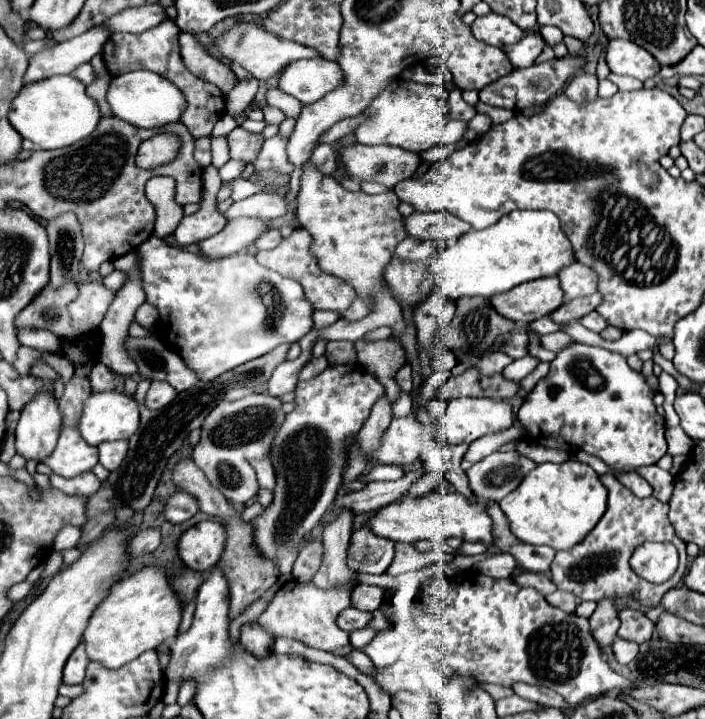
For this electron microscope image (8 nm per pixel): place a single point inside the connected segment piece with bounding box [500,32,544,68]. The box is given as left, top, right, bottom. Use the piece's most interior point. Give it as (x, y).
(523, 53)

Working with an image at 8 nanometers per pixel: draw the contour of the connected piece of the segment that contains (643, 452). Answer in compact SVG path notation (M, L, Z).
M572 342L550 362L550 372L532 388L532 392L528 392L516 418L526 430L526 438L534 444L564 452L584 450L616 472L636 472L640 466L656 464L666 454L666 424L658 416L652 398L654 390L646 384L640 372L634 372L626 364L626 356L600 346Z

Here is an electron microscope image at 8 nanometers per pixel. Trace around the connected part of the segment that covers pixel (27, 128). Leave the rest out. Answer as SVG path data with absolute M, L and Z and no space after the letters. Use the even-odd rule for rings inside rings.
M68 74L28 84L14 98L8 118L10 124L20 132L20 136L32 140L36 148L54 150L54 148L66 148L90 136L96 130L96 124L100 122L102 114L96 100L86 94L86 84Z

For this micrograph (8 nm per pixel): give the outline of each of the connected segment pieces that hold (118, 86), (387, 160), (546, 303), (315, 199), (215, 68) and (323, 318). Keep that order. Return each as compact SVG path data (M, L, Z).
M134 70L134 72L112 78L110 88L108 88L108 104L114 116L126 120L132 126L160 128L164 124L180 122L186 100L184 100L184 94L160 74L150 72L150 70Z
M344 146L338 154L350 178L380 182L394 188L398 182L408 180L420 166L420 156L396 146Z
M558 276L538 278L524 282L508 292L490 298L490 304L504 318L514 322L534 322L542 316L550 316L564 302Z
M306 162L296 202L298 222L308 228L314 238L310 250L318 258L320 268L346 280L354 286L358 296L364 296L374 304L376 288L384 280L384 266L390 262L398 242L408 236L404 216L398 212L398 196L392 190L378 196L348 192L332 176L322 176Z
M180 34L180 54L190 72L198 78L216 84L224 94L236 86L236 76L230 66L212 58L206 48L192 34Z
M318 310L318 312L314 312L314 318L312 318L312 322L314 322L312 330L326 328L326 326L334 324L338 318L340 318L340 314L338 314L338 312L330 312L330 310Z

